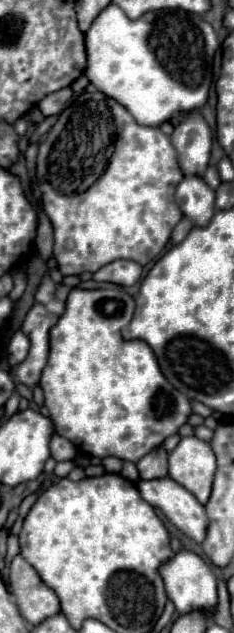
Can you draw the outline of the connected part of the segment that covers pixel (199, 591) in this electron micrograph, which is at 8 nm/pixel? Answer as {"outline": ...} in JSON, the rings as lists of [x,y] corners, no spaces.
{"outline":[[[187,549],[177,551],[169,561],[165,561],[159,567],[159,575],[163,577],[167,597],[175,603],[179,613],[189,613],[193,609],[203,609],[211,615],[215,611],[215,605],[217,605],[217,579],[213,575],[211,567],[197,553],[187,551]]]}

